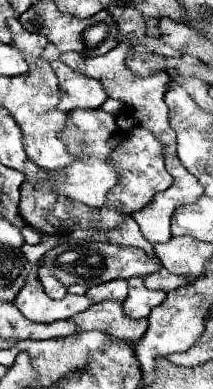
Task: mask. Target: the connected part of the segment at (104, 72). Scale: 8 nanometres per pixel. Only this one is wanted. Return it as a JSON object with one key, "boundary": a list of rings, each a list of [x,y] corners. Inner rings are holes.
{"boundary":[[[49,43],[43,57],[47,57],[47,61],[63,61],[67,67],[75,69],[77,73],[101,81],[103,89],[107,91],[109,97],[113,97],[117,101],[123,101],[127,107],[133,109],[133,119],[137,121],[137,125],[141,125],[141,127],[149,129],[151,133],[155,133],[159,137],[159,141],[163,141],[167,147],[175,147],[175,131],[169,123],[169,111],[167,111],[165,101],[163,101],[163,95],[167,91],[167,77],[169,75],[165,71],[155,71],[149,77],[137,77],[135,73],[129,73],[129,67],[127,67],[127,61],[125,61],[129,51],[131,51],[131,45],[119,43],[105,57],[85,59],[79,53],[63,53],[53,43]]]}

